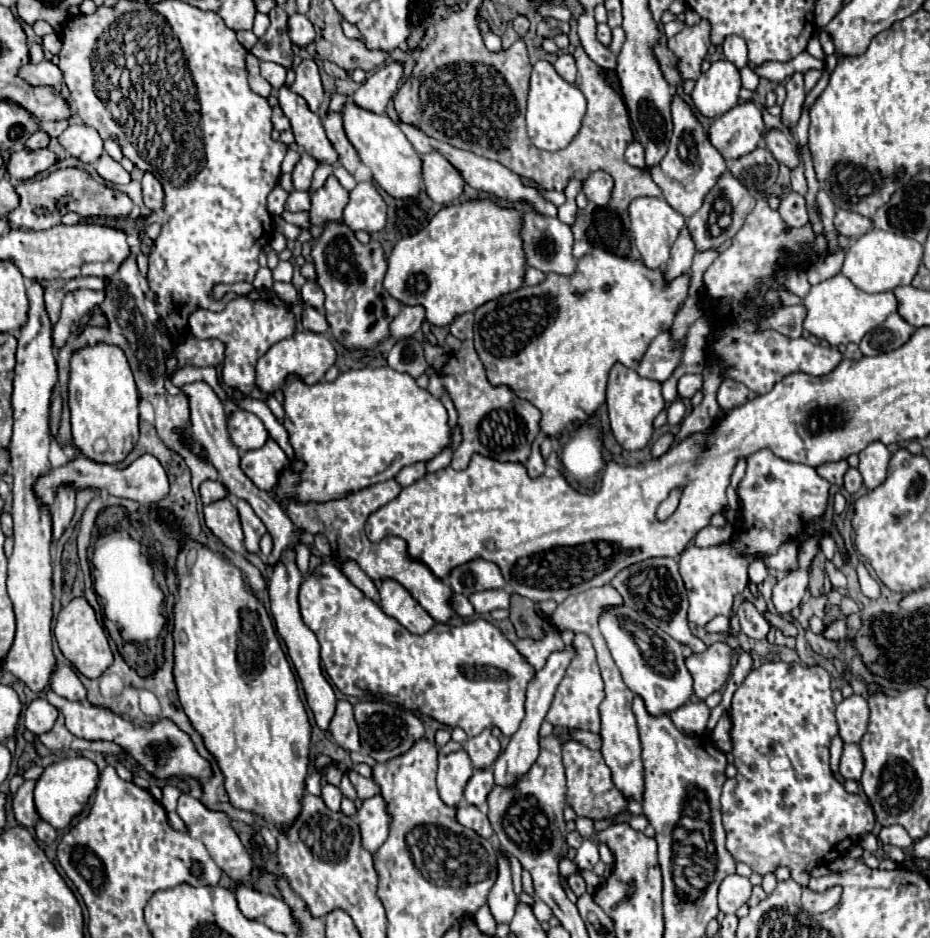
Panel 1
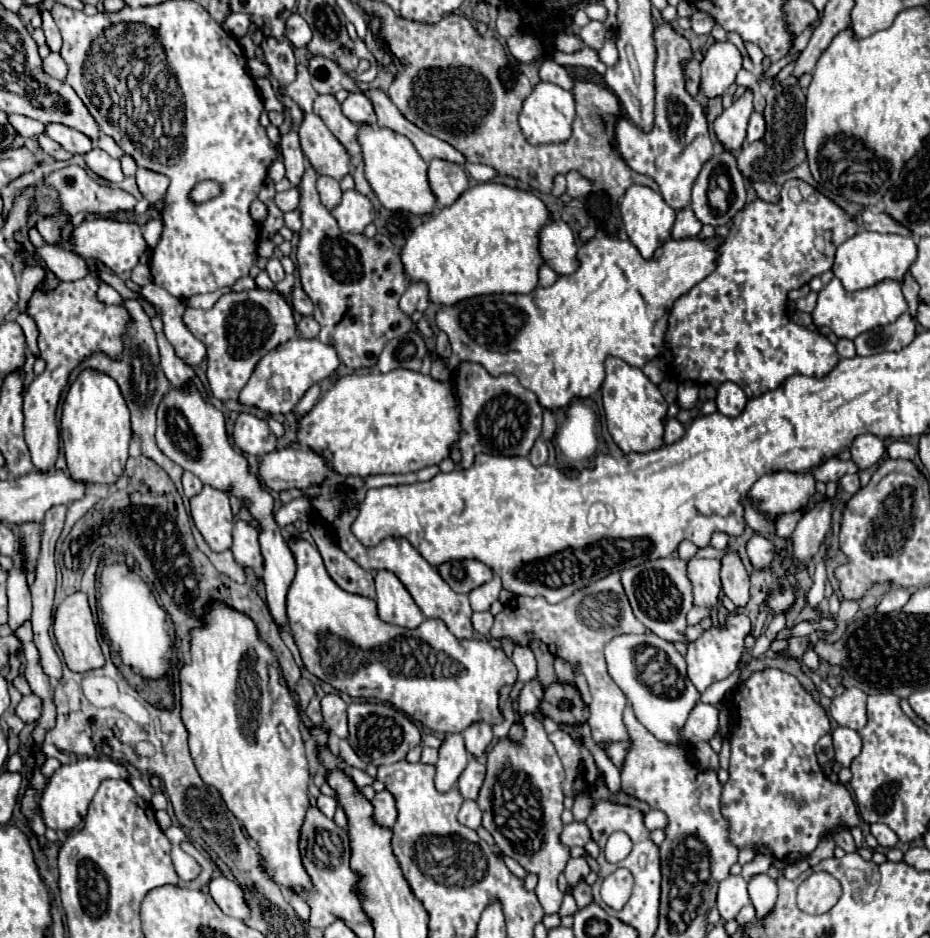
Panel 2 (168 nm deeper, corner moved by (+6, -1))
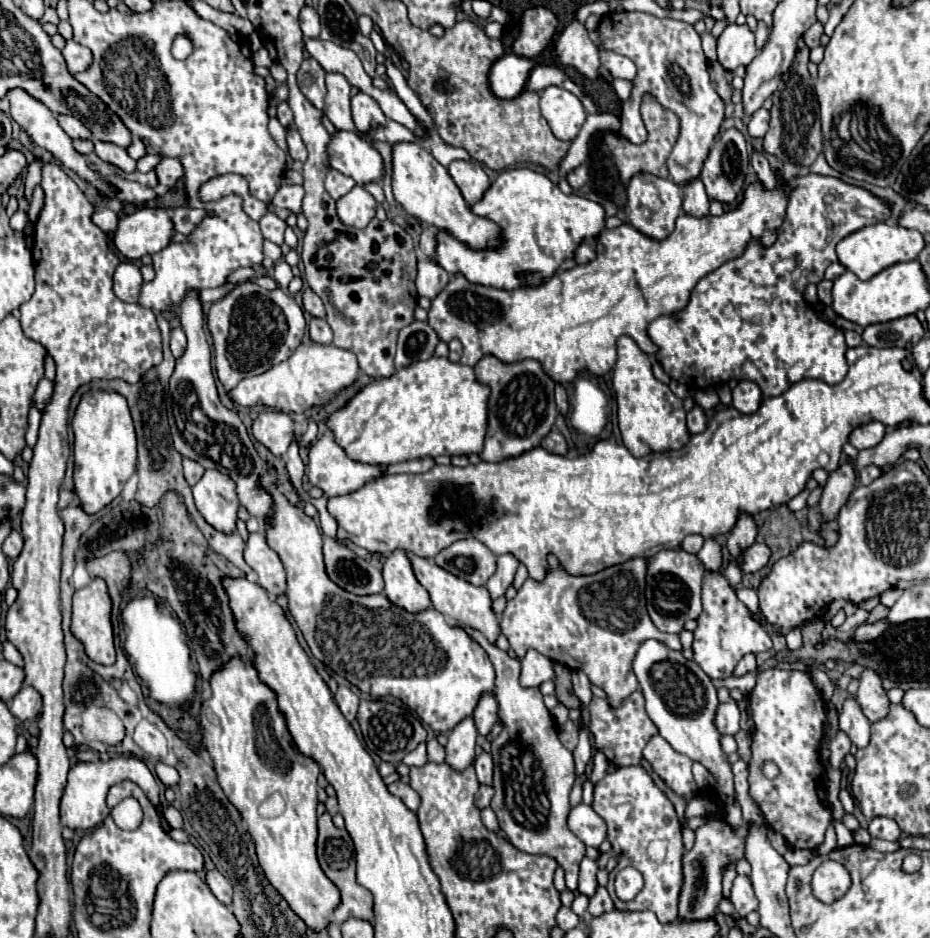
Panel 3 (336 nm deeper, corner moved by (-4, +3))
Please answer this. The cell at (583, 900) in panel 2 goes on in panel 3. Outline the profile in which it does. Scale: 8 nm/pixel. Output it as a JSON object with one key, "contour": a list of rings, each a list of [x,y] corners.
{"contour":[[[598,887],[596,895],[590,897],[590,907],[588,907],[590,915],[592,915],[592,917],[598,917],[598,915],[602,915],[602,913],[608,913],[610,909],[614,909],[614,903],[612,903],[608,891],[606,891],[604,887]]]}

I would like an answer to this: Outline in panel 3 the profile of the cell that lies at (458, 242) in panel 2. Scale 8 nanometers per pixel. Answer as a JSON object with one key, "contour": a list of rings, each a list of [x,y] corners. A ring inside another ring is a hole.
{"contour":[[[520,167],[520,169],[506,169],[502,171],[496,181],[492,181],[490,189],[486,191],[486,195],[482,197],[482,201],[478,201],[476,205],[472,205],[472,211],[480,217],[488,217],[492,221],[496,221],[502,227],[502,237],[504,243],[496,249],[484,249],[484,251],[474,251],[468,249],[464,243],[456,241],[454,237],[450,237],[446,231],[438,231],[438,247],[436,247],[436,261],[450,273],[464,273],[468,281],[472,283],[480,283],[480,285],[490,285],[490,287],[498,287],[498,289],[516,289],[524,283],[528,285],[538,285],[538,279],[548,279],[556,273],[556,269],[560,267],[560,263],[568,257],[574,259],[576,249],[588,241],[592,243],[594,239],[598,239],[598,233],[606,227],[604,225],[604,207],[596,201],[590,201],[586,197],[578,197],[574,193],[566,195],[558,189],[558,185],[554,185],[544,173],[528,169],[528,167]],[[516,273],[528,273],[526,279],[518,279]]]}

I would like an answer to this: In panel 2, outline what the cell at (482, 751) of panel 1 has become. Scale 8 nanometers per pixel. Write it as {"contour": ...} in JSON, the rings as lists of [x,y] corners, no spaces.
{"contour":[[[474,723],[462,731],[462,737],[466,743],[466,751],[472,757],[480,757],[486,753],[486,749],[492,741],[492,727],[486,723]]]}

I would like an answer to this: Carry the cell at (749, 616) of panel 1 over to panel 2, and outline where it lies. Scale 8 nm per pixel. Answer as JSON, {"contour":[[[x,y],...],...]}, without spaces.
{"contour":[[[730,551],[722,559],[720,579],[722,579],[724,595],[736,607],[746,607],[746,603],[750,601],[750,591],[748,591],[750,589],[750,579],[748,579],[748,573],[746,573],[740,557],[734,551]]]}

